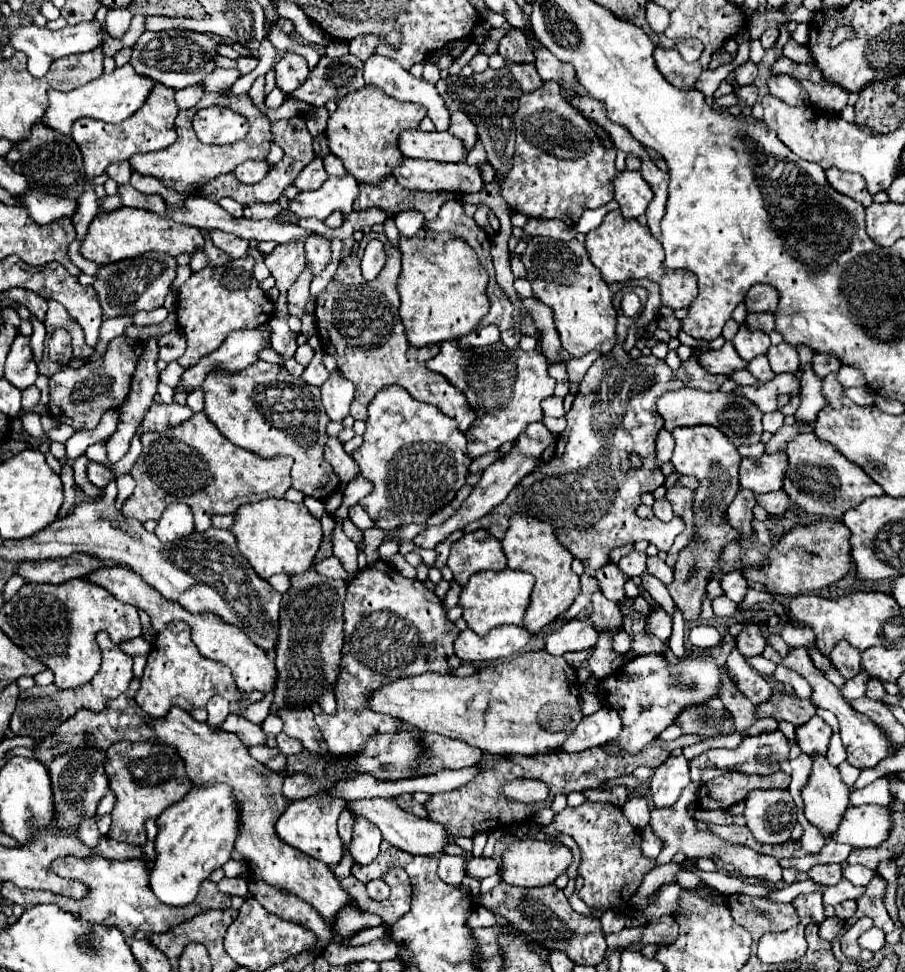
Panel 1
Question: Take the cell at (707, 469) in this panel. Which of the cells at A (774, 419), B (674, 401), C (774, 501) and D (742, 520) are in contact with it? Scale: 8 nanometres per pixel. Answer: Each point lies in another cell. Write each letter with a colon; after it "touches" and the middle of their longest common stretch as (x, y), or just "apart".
A: apart
B: touches (712, 426)
C: apart
D: touches (726, 516)

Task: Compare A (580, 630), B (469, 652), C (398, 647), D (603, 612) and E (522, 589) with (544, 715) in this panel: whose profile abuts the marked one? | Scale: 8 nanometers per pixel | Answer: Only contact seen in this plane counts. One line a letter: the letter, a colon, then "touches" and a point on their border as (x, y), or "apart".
A: touches (551, 654)
B: touches (501, 659)
C: touches (393, 682)
D: apart
E: apart

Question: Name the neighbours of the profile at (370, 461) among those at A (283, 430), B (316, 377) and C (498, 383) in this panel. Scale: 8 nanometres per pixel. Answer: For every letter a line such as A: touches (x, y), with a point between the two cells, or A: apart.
A: apart
B: apart
C: touches (466, 446)

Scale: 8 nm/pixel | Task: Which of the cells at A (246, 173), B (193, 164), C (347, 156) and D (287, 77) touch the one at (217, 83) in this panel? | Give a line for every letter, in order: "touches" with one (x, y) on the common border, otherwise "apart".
A: apart
B: touches (217, 91)
C: apart
D: apart

